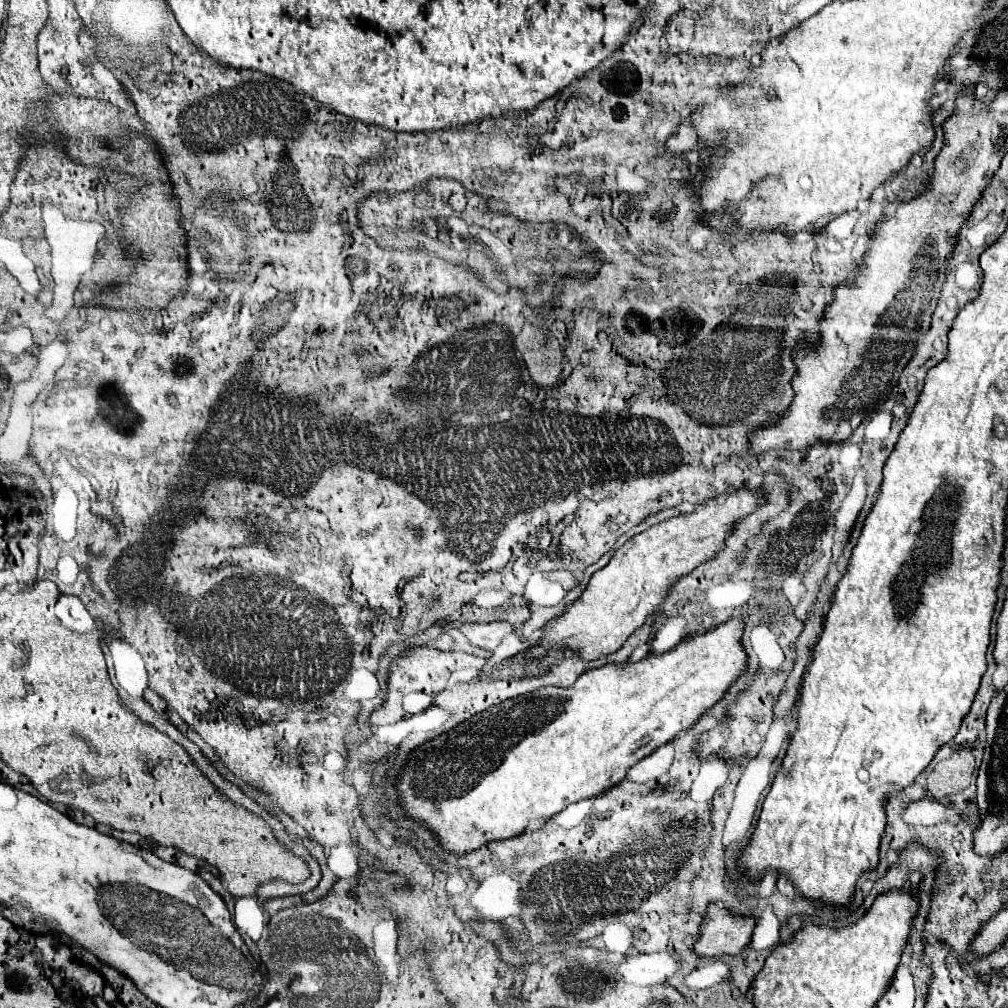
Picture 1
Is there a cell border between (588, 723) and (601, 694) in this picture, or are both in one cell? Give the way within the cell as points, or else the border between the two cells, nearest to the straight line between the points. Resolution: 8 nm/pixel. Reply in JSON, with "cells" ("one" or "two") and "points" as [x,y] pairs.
{"cells":"one","points":[[586,709]]}

